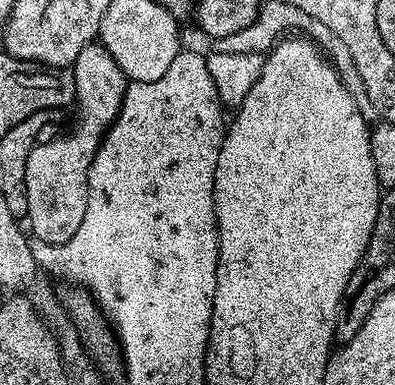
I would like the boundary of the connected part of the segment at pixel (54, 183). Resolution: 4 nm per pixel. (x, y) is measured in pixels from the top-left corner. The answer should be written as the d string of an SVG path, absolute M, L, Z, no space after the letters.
M99 42L85 46L85 50L77 54L73 71L75 125L71 132L56 140L44 139L36 143L29 154L29 162L25 162L25 190L29 198L26 219L31 220L30 235L36 241L39 239L43 246L58 246L69 242L85 219L89 166L97 154L99 144L107 135L107 129L115 123L119 108L123 105L123 91L129 83L117 62Z

